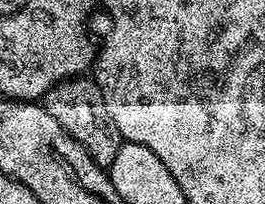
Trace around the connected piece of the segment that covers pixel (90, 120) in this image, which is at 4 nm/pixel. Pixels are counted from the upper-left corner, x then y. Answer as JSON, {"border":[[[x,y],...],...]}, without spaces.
{"border":[[[86,75],[61,81],[46,93],[44,104],[48,115],[52,115],[52,119],[56,119],[60,127],[67,129],[76,140],[82,142],[97,165],[109,167],[112,159],[116,159],[116,151],[120,151],[124,142],[116,123],[110,121],[108,111],[104,107],[104,95],[97,81]]]}

